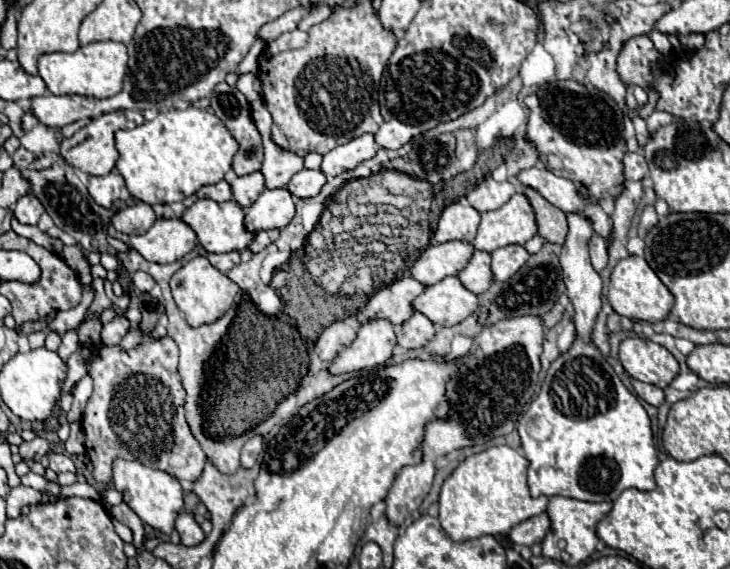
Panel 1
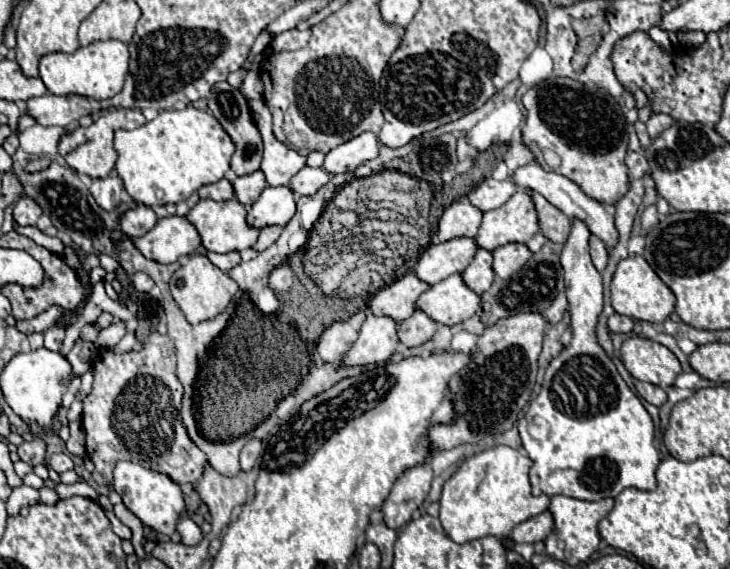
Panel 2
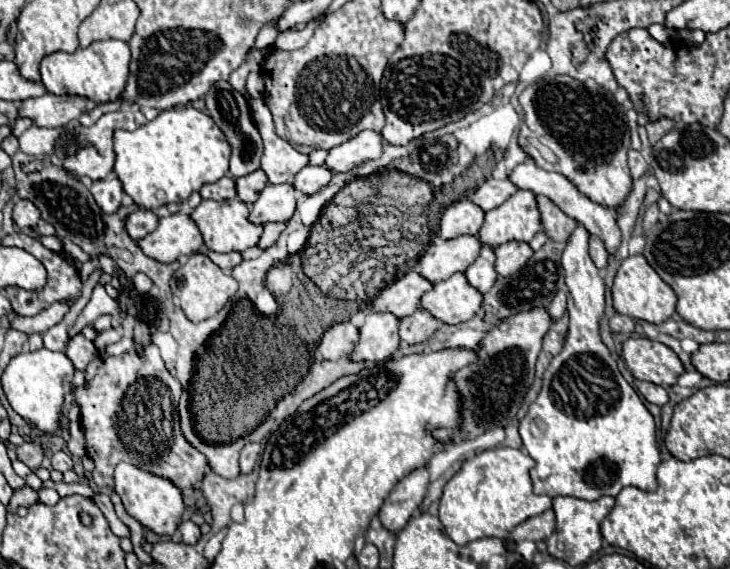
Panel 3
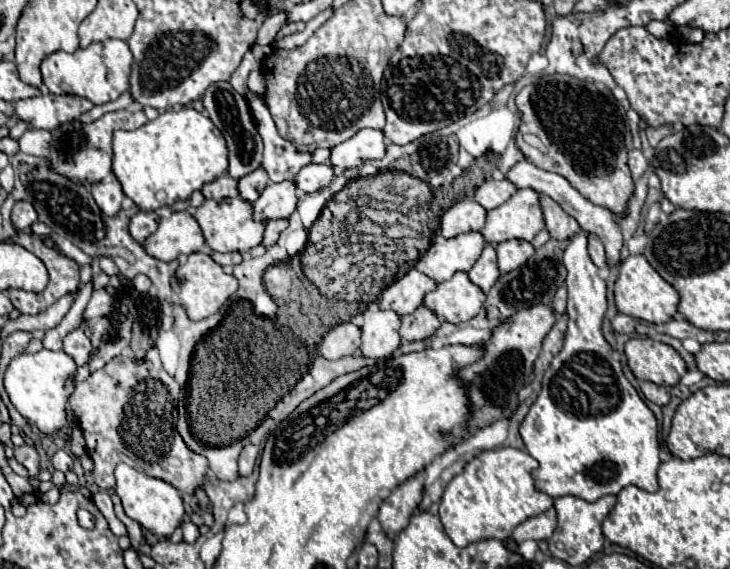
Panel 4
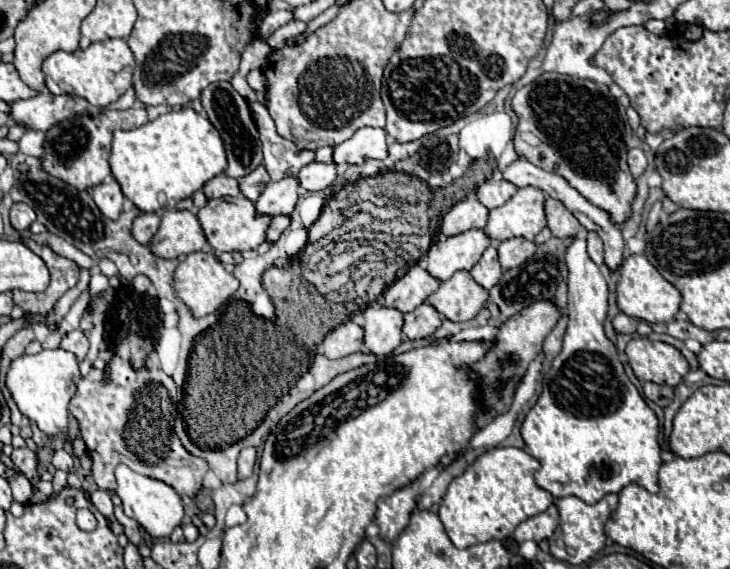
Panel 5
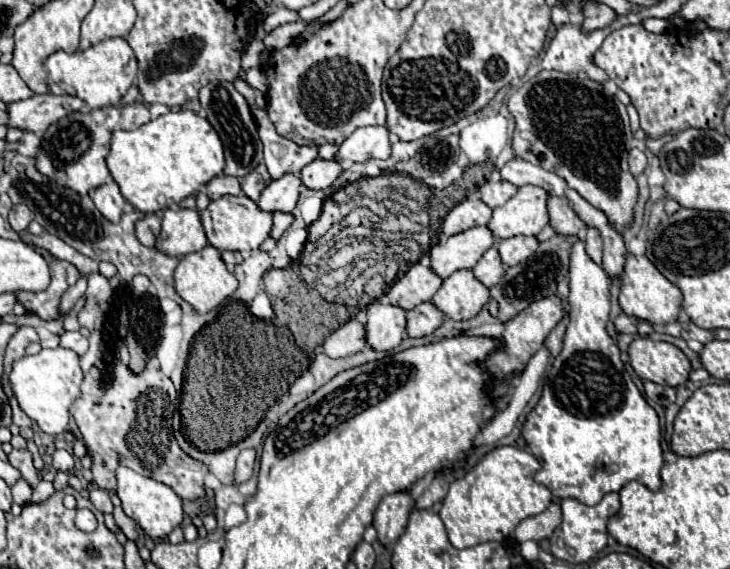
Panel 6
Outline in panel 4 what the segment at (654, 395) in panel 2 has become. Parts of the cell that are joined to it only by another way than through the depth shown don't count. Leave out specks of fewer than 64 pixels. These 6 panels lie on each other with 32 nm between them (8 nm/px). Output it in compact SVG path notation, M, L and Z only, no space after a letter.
M640 382L640 392L658 406L666 406L670 402L670 392L664 386L658 386L652 382Z

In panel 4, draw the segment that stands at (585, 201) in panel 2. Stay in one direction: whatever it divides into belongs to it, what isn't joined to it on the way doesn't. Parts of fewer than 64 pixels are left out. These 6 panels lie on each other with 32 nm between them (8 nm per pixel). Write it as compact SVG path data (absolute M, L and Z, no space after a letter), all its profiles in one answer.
M522 160L518 162L512 170L508 170L506 178L516 186L516 188L532 188L534 192L538 194L546 194L550 196L554 202L558 202L562 206L562 210L566 214L570 214L572 218L578 220L578 224L590 232L590 234L596 234L604 246L606 246L606 256L608 256L608 262L618 262L618 254L620 254L620 248L622 248L622 232L620 232L620 226L616 224L616 216L608 210L608 208L602 208L602 206L596 206L592 204L588 198L584 198L564 176L560 174L554 174L554 172L546 172L538 166L534 166L530 160Z

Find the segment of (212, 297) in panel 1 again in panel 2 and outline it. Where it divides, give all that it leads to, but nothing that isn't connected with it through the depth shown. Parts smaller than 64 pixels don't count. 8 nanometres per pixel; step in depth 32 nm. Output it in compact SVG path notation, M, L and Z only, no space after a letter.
M198 254L198 256L192 256L184 266L180 266L180 270L174 272L170 280L170 290L178 308L184 312L186 320L190 324L200 324L216 318L220 312L226 310L226 306L238 292L238 284L228 274L218 270L206 256Z

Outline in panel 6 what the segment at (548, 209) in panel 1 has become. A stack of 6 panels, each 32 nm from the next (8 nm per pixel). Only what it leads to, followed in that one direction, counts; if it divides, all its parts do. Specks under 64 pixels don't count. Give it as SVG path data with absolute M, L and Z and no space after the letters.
M548 198L548 214L550 214L550 226L560 236L580 236L586 232L584 222L568 208L566 200L560 198Z

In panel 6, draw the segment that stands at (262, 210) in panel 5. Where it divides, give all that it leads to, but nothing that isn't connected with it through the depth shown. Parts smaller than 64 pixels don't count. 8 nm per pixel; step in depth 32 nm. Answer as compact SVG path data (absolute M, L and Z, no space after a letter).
M296 174L272 180L258 200L258 208L264 212L292 212L298 200L300 178Z

